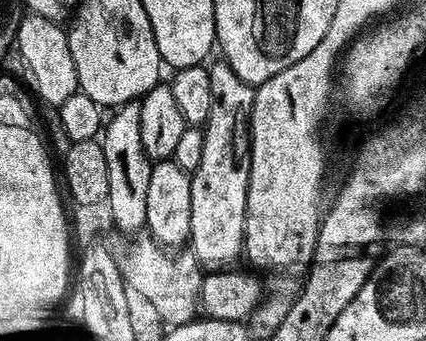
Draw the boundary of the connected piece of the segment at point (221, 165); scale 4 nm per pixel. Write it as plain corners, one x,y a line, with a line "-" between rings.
225,59
212,60
209,68
211,71
211,86
213,87
213,107
209,111
205,128
203,129
203,138
205,139
205,147
201,155
201,163
191,173
191,236
189,238
189,246
207,265
221,265
223,267
226,261
231,261
235,256
244,252
243,248
243,225
247,222
247,180
249,179
249,171
251,170
251,155
249,152
249,122
251,119
251,108
255,102
255,89
249,83
242,81
233,71
233,67

